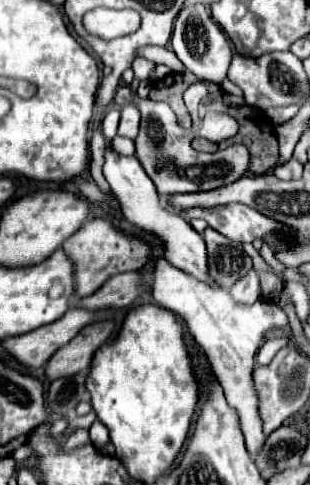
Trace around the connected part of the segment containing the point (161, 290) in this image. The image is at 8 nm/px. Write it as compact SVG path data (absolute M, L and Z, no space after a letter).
M159 260L155 268L155 284L153 284L153 298L159 306L179 314L189 332L195 336L197 344L203 348L207 354L213 372L219 380L219 384L225 390L225 398L235 408L239 416L239 426L245 438L247 452L251 456L257 456L265 444L265 434L263 434L263 424L261 424L261 414L259 414L259 400L257 400L257 390L253 384L253 364L255 364L255 354L259 352L265 332L271 326L285 326L287 316L281 312L273 300L259 298L253 304L237 304L227 290L219 292L193 276L187 276L185 272L177 270L171 266L167 260Z

